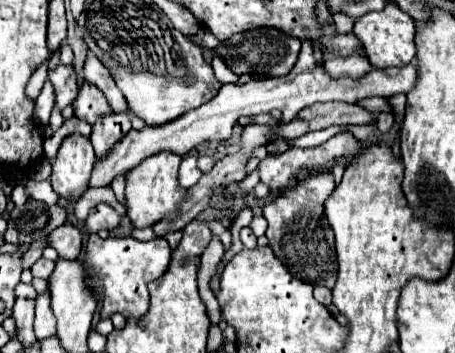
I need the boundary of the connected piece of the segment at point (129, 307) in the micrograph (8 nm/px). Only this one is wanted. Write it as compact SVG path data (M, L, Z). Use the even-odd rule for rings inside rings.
M97 234L89 236L85 264L93 278L101 280L103 288L103 306L101 318L109 318L119 312L125 318L139 318L149 308L149 292L147 284L165 274L171 262L171 248L165 238L153 238L149 242L141 242L135 238L99 238Z

